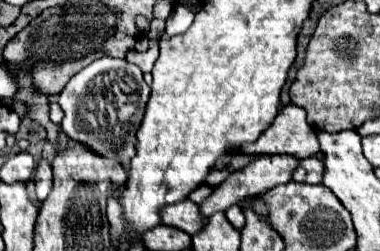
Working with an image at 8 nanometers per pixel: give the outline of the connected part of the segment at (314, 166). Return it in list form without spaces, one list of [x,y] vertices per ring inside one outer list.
[[[316,156],[302,160],[296,172],[292,174],[292,180],[306,184],[322,184],[322,178],[324,178],[324,162],[318,160]]]

